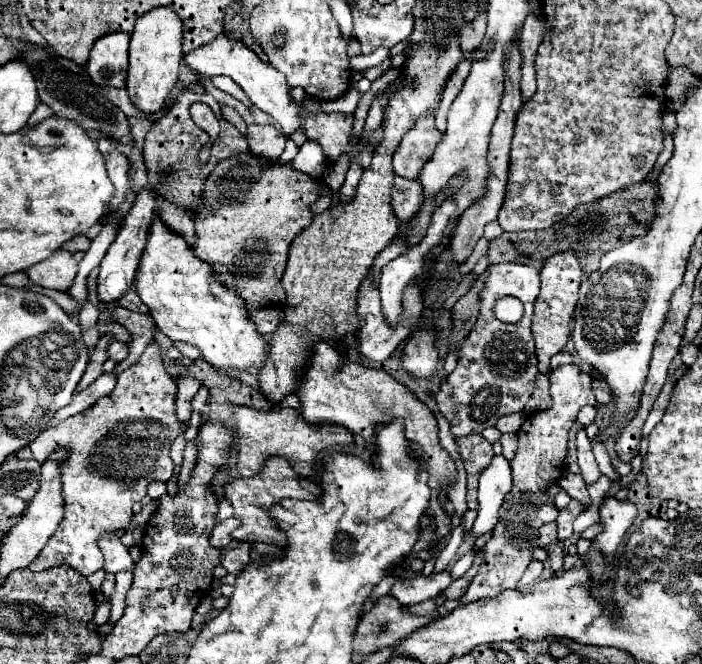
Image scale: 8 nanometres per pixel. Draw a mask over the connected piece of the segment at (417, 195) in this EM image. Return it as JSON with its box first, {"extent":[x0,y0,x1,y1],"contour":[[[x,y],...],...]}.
{"extent":[391,176,423,222],"contour":[[[401,176],[393,178],[391,208],[399,222],[407,222],[417,212],[421,200],[423,200],[423,192],[417,180],[407,180]]]}

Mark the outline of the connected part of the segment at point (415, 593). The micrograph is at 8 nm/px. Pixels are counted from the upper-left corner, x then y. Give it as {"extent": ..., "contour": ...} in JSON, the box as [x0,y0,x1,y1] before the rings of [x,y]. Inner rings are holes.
{"extent":[389,572,451,604],"contour":[[[437,572],[431,576],[413,576],[413,578],[399,578],[389,594],[399,600],[399,604],[417,604],[427,598],[435,598],[451,584],[449,572]]]}

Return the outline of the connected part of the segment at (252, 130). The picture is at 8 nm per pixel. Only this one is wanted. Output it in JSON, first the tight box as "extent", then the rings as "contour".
{"extent":[247,124,285,162],"contour":[[[259,124],[247,126],[247,142],[249,142],[249,152],[253,152],[253,156],[269,160],[269,162],[279,160],[285,148],[285,136],[269,124],[267,126],[259,126]]]}

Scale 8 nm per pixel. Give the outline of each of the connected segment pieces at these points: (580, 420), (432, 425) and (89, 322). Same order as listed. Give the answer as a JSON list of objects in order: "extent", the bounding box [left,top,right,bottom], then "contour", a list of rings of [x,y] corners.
[{"extent":[577,406,595,428],"contour":[[[585,406],[585,408],[581,408],[581,412],[577,414],[577,424],[581,426],[581,428],[587,428],[593,420],[595,420],[595,408],[593,406]]]},{"extent":[297,340,457,540],"contour":[[[323,340],[317,342],[315,352],[311,354],[311,364],[305,368],[301,382],[297,384],[297,396],[301,398],[303,404],[303,418],[309,424],[335,424],[343,426],[349,432],[361,436],[365,440],[365,448],[369,452],[375,452],[377,456],[377,440],[375,440],[375,430],[403,418],[405,422],[405,438],[421,448],[421,458],[427,464],[429,470],[429,486],[431,486],[431,500],[429,508],[425,512],[427,518],[433,518],[431,528],[437,534],[437,540],[445,538],[451,532],[451,518],[445,512],[443,504],[439,502],[439,496],[443,494],[445,498],[449,496],[449,486],[457,482],[457,468],[447,450],[441,448],[439,444],[439,428],[433,412],[401,382],[397,382],[393,376],[389,376],[383,370],[375,368],[365,368],[359,364],[351,364],[345,360],[343,368],[339,370],[339,362],[345,360],[331,344],[325,344]]]},{"extent":[79,300,99,326],"contour":[[[89,300],[83,304],[81,312],[79,312],[79,324],[81,326],[97,326],[97,318],[99,318],[99,308],[93,306]]]}]

